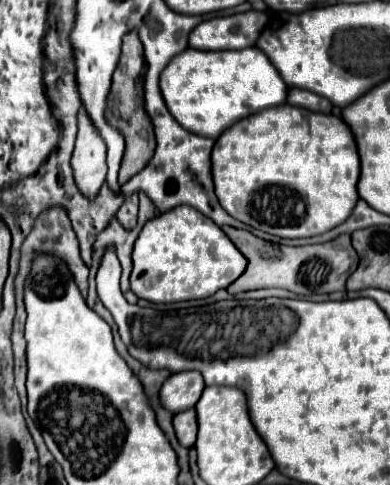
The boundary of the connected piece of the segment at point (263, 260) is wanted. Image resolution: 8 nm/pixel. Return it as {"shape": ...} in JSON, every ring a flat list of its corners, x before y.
{"shape":[[223,228,223,232,249,260,249,266,243,272,243,276,239,276,235,284,227,288,227,292,231,294,257,290,257,288,285,288,301,296,337,292,337,290,345,290,345,280,355,272,359,264,359,256,355,248,351,246,349,234,341,234,337,240,331,240,327,244,313,244,313,246,303,246,303,248,289,248,289,246,277,248,271,242,265,242,247,230]]}

